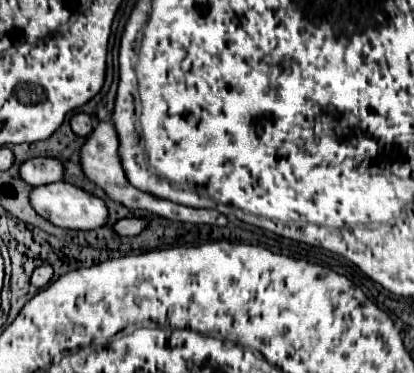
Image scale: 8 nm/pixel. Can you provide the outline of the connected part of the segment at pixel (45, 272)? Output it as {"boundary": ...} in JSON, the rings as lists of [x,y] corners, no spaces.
{"boundary":[[[39,266],[31,276],[31,286],[33,288],[43,288],[51,280],[51,276],[53,276],[53,268],[51,266]]]}

